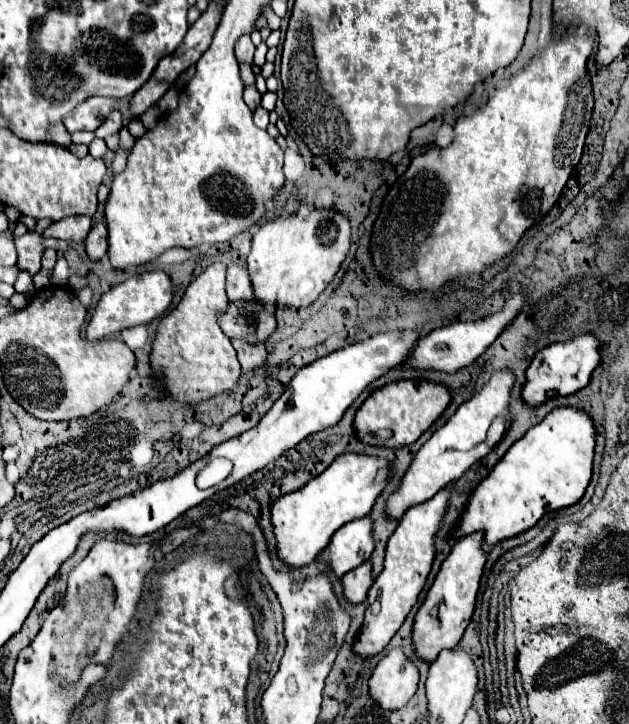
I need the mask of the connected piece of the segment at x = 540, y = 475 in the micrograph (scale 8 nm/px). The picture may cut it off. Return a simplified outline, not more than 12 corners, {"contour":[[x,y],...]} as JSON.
{"contour":[[557,407],[471,495],[455,537],[485,543],[575,505],[595,425]]}

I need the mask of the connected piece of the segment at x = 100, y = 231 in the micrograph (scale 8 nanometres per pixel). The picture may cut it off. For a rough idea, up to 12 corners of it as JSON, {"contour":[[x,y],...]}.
{"contour":[[95,223],[85,239],[87,255],[101,259],[109,249],[105,223]]}

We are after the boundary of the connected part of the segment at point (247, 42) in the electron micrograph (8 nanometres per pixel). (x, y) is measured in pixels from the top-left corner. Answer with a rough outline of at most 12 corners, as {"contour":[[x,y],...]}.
{"contour":[[245,33],[235,43],[237,61],[253,63],[255,45]]}

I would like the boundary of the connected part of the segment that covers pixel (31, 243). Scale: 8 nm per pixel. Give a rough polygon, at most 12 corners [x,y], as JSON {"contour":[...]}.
{"contour":[[35,231],[15,237],[17,267],[31,273],[41,269],[41,239]]}

